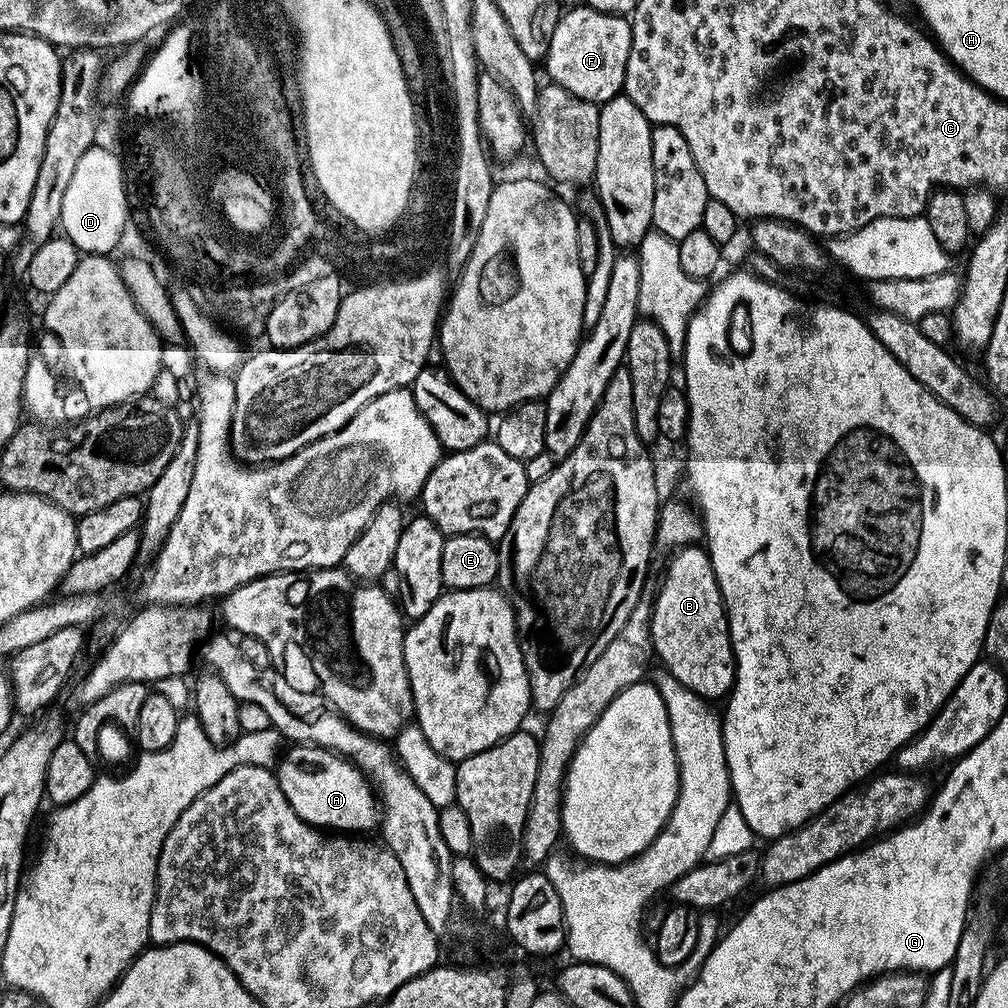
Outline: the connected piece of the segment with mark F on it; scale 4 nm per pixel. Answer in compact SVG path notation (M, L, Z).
M587 6L572 8L569 12L567 9L550 38L547 79L591 104L605 104L610 98L621 95L631 41L632 21L627 15L615 16Z

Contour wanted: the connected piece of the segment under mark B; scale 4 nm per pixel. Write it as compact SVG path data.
M689 546L686 548L677 548L671 553L672 561L668 564L668 569L664 572L664 585L657 590L656 596L652 600L652 646L658 660L661 660L663 667L674 678L678 678L678 682L682 682L682 686L686 686L692 692L698 693L699 696L707 698L709 701L716 702L716 699L727 697L732 690L732 685L736 682L736 655L732 649L732 639L728 633L728 613L724 611L724 599L720 597L720 587L716 581L716 575L712 569L712 557L707 551L700 546Z

